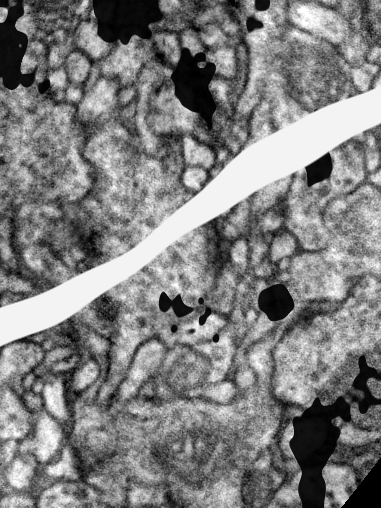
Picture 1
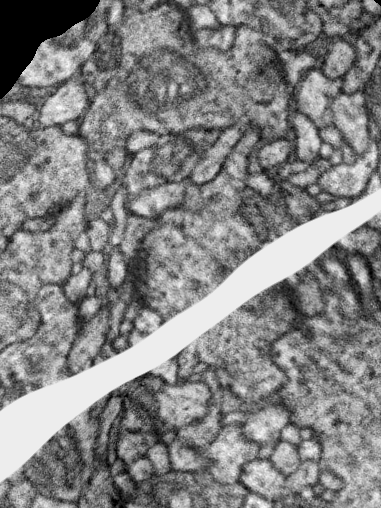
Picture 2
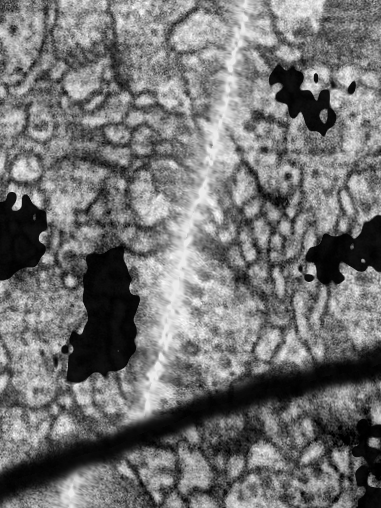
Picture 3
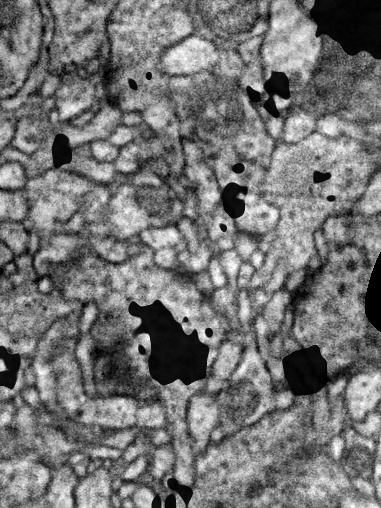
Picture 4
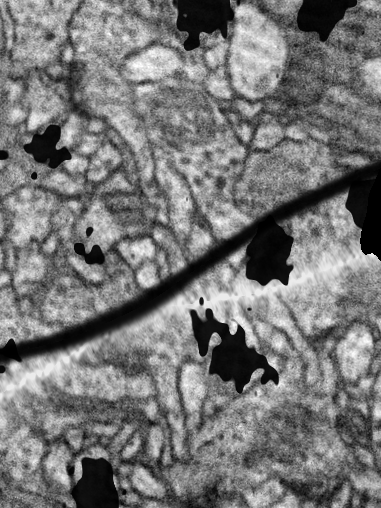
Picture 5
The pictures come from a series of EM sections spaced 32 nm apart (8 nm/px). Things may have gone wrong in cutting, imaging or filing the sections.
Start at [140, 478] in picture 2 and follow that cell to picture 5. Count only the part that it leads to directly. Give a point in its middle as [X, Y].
[88, 144]

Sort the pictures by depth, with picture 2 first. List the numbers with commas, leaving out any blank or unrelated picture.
2, 1, 5, 4, 3

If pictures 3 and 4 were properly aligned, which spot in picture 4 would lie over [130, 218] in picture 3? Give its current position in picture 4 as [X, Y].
[110, 230]

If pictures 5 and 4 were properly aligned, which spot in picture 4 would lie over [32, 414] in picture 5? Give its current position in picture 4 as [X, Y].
[41, 442]

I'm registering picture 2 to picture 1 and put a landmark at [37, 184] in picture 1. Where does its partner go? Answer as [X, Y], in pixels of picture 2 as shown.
[335, 352]

